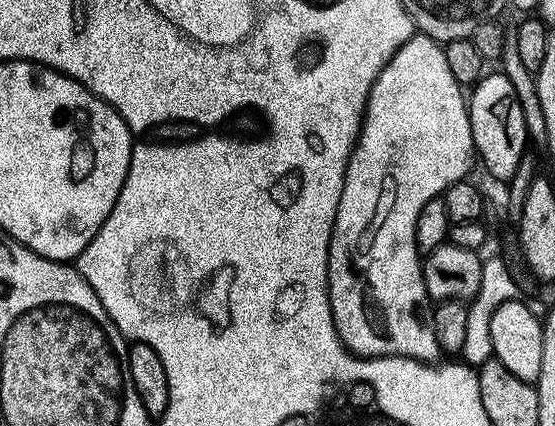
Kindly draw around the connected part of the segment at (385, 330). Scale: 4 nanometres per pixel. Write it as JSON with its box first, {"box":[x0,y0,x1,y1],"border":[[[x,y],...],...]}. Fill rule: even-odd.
{"box":[328,35,474,363],"border":[[[413,35],[389,59],[386,67],[376,77],[374,87],[368,93],[368,106],[364,109],[364,124],[360,126],[356,145],[348,157],[342,199],[338,199],[338,211],[332,228],[330,251],[328,252],[328,298],[330,299],[334,327],[348,352],[365,359],[369,357],[412,357],[415,361],[425,363],[436,363],[441,360],[442,354],[438,347],[438,339],[434,339],[434,323],[432,322],[434,305],[426,291],[422,254],[416,246],[418,211],[422,211],[422,207],[426,207],[426,203],[431,197],[441,196],[444,190],[453,185],[455,181],[465,180],[469,176],[468,168],[471,167],[472,161],[474,165],[474,146],[465,90],[456,82],[454,75],[450,75],[450,63],[446,63],[443,48],[429,37]]]}

